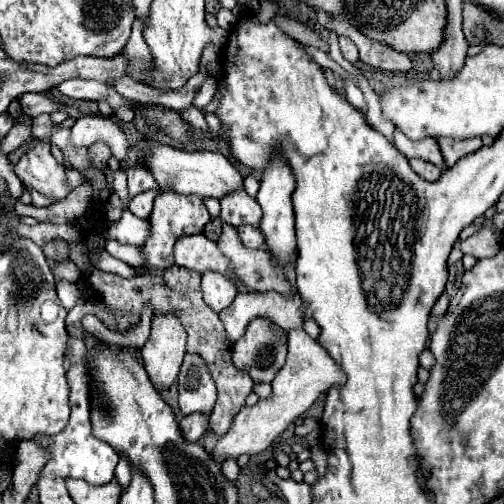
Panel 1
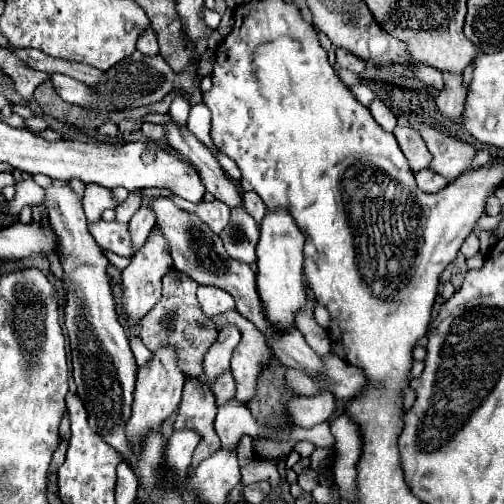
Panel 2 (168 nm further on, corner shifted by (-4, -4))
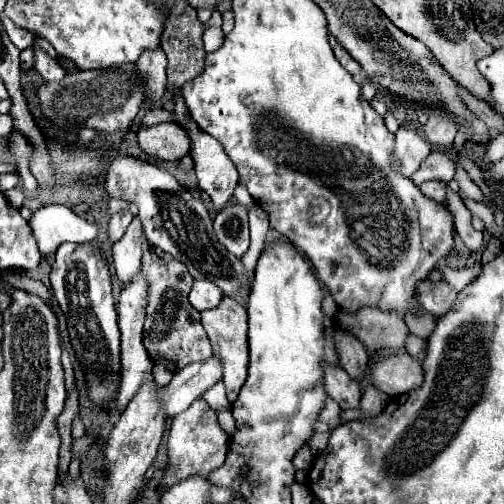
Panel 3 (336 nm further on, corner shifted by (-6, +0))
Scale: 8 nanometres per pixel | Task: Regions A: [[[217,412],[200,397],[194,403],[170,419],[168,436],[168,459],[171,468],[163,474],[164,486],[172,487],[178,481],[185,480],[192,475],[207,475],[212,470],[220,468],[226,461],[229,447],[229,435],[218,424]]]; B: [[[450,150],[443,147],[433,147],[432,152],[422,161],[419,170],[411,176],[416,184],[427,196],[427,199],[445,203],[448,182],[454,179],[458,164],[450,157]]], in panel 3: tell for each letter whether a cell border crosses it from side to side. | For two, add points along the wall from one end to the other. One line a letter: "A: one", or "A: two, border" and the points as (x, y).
A: one
B: two, border (447, 183), (442, 179), (434, 178), (425, 180), (418, 186)

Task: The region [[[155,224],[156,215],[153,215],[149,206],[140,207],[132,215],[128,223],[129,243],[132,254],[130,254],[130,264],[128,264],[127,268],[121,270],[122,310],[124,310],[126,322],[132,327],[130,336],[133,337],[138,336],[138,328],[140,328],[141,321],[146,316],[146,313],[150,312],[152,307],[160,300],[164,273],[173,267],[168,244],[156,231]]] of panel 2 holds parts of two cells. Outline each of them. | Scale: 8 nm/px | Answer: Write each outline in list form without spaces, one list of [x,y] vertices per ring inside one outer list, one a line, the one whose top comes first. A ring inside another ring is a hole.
[[[149,206],[139,208],[132,215],[129,227],[129,243],[132,254],[139,252],[147,244],[147,239],[151,236],[152,230],[155,229],[156,215],[153,215]]]
[[[156,229],[152,230],[151,236],[147,239],[147,244],[144,244],[139,252],[130,254],[130,264],[121,270],[122,310],[124,310],[126,322],[132,327],[130,336],[138,336],[138,328],[140,328],[144,316],[160,300],[164,273],[172,267],[173,260],[169,255],[168,244],[165,243],[165,239],[158,234]]]

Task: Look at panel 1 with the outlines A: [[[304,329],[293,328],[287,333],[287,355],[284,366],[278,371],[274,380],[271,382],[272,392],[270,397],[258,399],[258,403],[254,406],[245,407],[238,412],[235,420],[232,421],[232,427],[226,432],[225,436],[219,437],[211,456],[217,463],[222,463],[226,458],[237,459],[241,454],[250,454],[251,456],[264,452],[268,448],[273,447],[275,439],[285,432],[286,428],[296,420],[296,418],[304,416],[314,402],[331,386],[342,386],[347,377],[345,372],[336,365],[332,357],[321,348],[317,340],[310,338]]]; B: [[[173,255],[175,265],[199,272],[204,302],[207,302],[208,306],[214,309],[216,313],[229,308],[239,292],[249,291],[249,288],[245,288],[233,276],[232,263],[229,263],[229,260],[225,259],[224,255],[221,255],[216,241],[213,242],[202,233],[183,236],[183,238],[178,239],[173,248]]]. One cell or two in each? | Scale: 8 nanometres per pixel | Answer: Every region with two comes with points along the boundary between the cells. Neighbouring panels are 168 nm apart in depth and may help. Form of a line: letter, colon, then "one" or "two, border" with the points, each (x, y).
A: one
B: two, border (201, 275), (207, 270), (225, 272), (239, 291)

